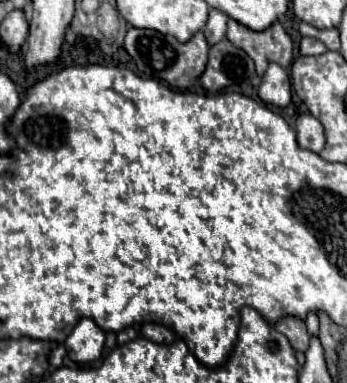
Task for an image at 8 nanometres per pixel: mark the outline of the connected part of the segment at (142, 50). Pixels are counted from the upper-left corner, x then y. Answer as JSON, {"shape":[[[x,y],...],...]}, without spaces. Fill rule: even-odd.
{"shape":[[[131,27],[127,31],[127,35],[125,35],[125,45],[123,47],[133,57],[137,69],[145,77],[155,77],[159,81],[169,83],[171,87],[177,87],[177,89],[191,89],[195,85],[191,81],[197,81],[203,75],[203,69],[207,67],[207,51],[209,51],[209,45],[207,45],[205,35],[201,31],[195,33],[193,39],[187,41],[187,43],[179,43],[175,37],[165,35],[163,37],[165,51],[163,51],[161,49],[161,33],[159,31]]]}

